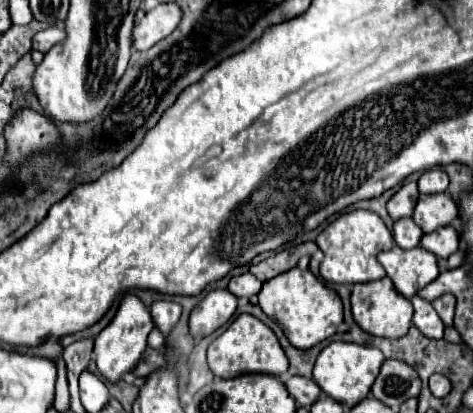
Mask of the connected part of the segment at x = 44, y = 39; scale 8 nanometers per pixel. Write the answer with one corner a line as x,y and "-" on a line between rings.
52,25
40,33
34,35
32,39
32,49
40,51
40,53
48,53
54,45
58,45
60,41
66,39
66,31
62,25

